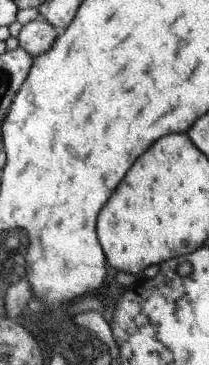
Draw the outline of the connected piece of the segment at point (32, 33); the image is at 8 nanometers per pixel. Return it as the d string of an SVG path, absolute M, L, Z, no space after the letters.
M37 18L22 26L17 40L19 46L34 59L36 56L47 52L57 38L55 28L43 18Z

